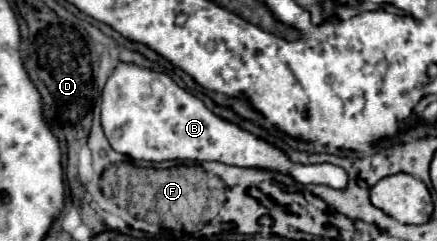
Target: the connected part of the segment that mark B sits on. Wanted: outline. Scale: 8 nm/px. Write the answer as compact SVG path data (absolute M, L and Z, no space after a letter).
M119 62L107 78L101 98L101 124L111 148L133 160L215 160L239 168L259 168L287 174L299 184L327 184L337 190L347 188L347 172L343 168L333 164L305 166L293 162L283 150L213 114L203 100L177 86L169 74Z

